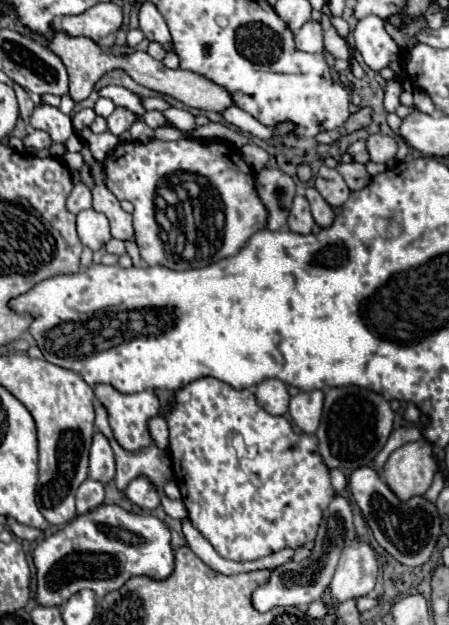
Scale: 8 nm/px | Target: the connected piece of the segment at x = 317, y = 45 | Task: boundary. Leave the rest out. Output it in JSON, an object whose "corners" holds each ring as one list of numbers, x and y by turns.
{"corners":[[306,22,298,30,294,40,296,40,296,48,302,50,302,52,324,52,322,32,320,32,320,24,318,22]]}

